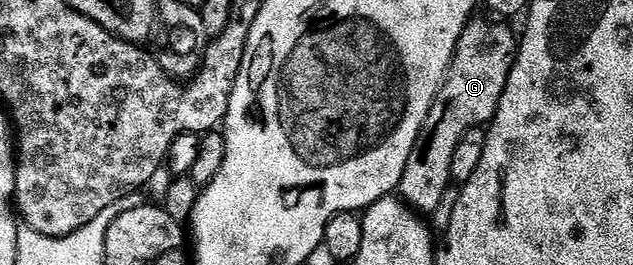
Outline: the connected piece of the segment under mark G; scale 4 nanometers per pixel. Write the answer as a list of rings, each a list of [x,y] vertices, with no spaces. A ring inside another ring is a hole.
[[[477,18],[467,22],[465,30],[458,37],[450,65],[440,79],[442,87],[436,90],[426,108],[404,159],[406,167],[403,170],[401,167],[396,182],[397,193],[418,212],[434,210],[441,204],[458,141],[477,118],[486,120],[493,114],[510,75],[510,63],[516,53],[515,31],[513,34],[502,23],[505,21],[489,22],[486,18]]]

